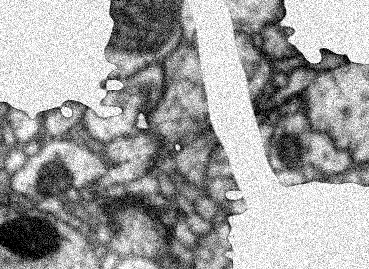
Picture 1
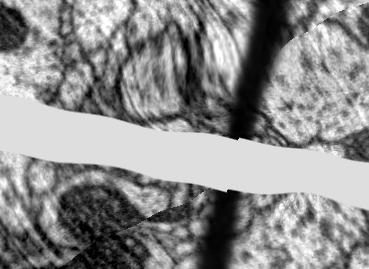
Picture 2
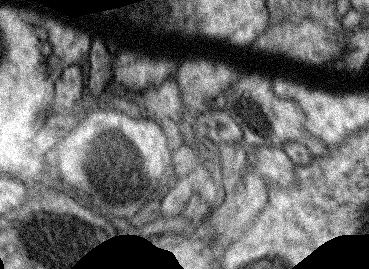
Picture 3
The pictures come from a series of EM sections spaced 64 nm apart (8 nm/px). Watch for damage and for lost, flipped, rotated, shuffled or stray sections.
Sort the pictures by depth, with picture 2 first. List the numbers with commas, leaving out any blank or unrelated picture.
2, 3, 1

